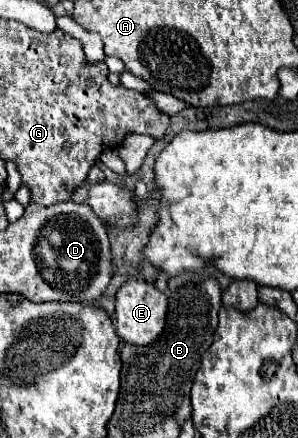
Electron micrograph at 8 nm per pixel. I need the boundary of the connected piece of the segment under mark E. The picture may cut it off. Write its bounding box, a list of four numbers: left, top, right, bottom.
[116,280,168,346]

